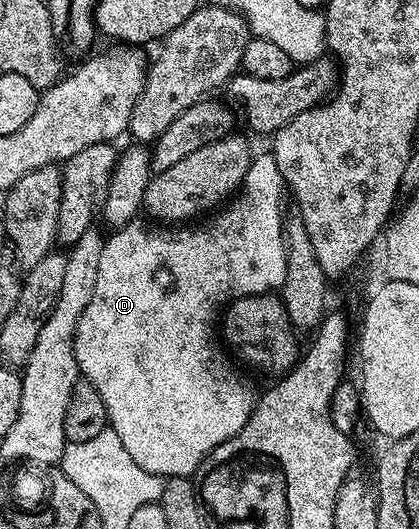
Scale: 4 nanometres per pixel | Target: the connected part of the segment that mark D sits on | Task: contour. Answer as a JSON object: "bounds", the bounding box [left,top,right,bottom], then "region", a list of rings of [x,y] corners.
{"bounds":[74,153,288,479],"region":[[[255,153],[250,159],[250,167],[242,181],[240,193],[229,205],[222,208],[227,208],[227,210],[219,209],[202,220],[207,220],[207,222],[199,221],[194,224],[199,224],[199,226],[194,226],[191,230],[182,230],[186,228],[171,228],[169,225],[155,224],[150,220],[145,220],[146,222],[135,220],[128,223],[127,226],[117,227],[111,233],[114,235],[109,235],[106,238],[104,248],[100,252],[100,268],[96,272],[96,288],[92,288],[92,300],[88,300],[88,308],[84,308],[84,312],[76,324],[74,355],[78,361],[81,377],[85,381],[91,382],[96,388],[96,392],[100,392],[100,400],[104,400],[109,429],[114,430],[116,436],[120,436],[120,444],[124,444],[124,448],[128,448],[128,456],[132,456],[132,460],[136,460],[136,464],[140,464],[140,468],[144,468],[144,472],[157,474],[163,479],[190,478],[200,463],[216,447],[227,442],[232,436],[236,436],[236,432],[240,432],[240,428],[244,428],[244,424],[248,424],[248,416],[254,410],[256,393],[254,394],[253,388],[240,375],[234,374],[233,364],[226,359],[225,352],[218,347],[220,338],[216,333],[216,323],[219,321],[220,311],[223,307],[236,299],[257,294],[269,294],[281,287],[286,275],[286,236],[282,233],[284,221],[282,205],[285,204],[286,198],[288,202],[288,187],[285,180],[282,179],[282,173],[276,164],[273,153]]]}

